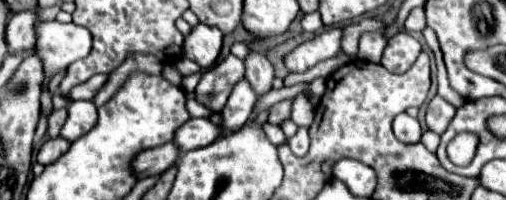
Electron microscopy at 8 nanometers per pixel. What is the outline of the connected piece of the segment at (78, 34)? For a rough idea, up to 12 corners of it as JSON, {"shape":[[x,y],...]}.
{"shape":[[57,20],[35,24],[35,56],[49,82],[91,52],[91,34]]}

